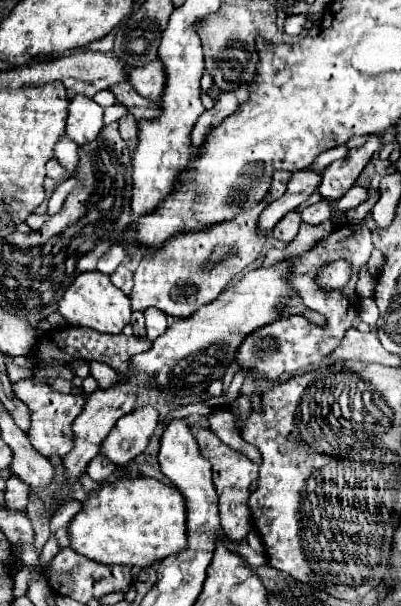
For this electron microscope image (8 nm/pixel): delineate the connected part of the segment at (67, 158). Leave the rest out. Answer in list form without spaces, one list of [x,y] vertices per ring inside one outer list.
[[[60,138],[54,146],[54,154],[58,158],[58,162],[66,168],[66,176],[69,177],[70,174],[74,174],[74,166],[78,162],[78,148],[76,144],[72,144],[70,140],[64,140]]]

